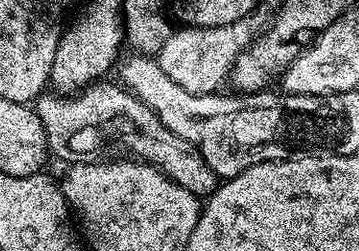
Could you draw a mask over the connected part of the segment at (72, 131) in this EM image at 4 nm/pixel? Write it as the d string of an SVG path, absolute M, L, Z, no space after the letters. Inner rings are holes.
M98 80L73 95L66 109L58 104L50 104L42 116L49 149L59 152L62 156L80 158L88 156L102 142L106 132L103 128L114 132L118 128L117 120L125 122L132 131L126 138L126 144L135 157L142 159L163 171L168 178L181 184L193 195L206 198L216 189L218 178L205 163L200 152L188 140L176 136L168 130L156 113L139 97L119 83L112 84L109 80Z

